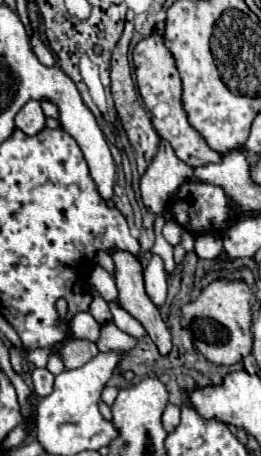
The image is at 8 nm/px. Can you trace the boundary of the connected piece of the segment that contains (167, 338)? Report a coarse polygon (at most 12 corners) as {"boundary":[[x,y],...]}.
{"boundary":[[127,251],[111,253],[117,301],[157,343],[171,351],[171,333],[149,299],[143,265]]}

